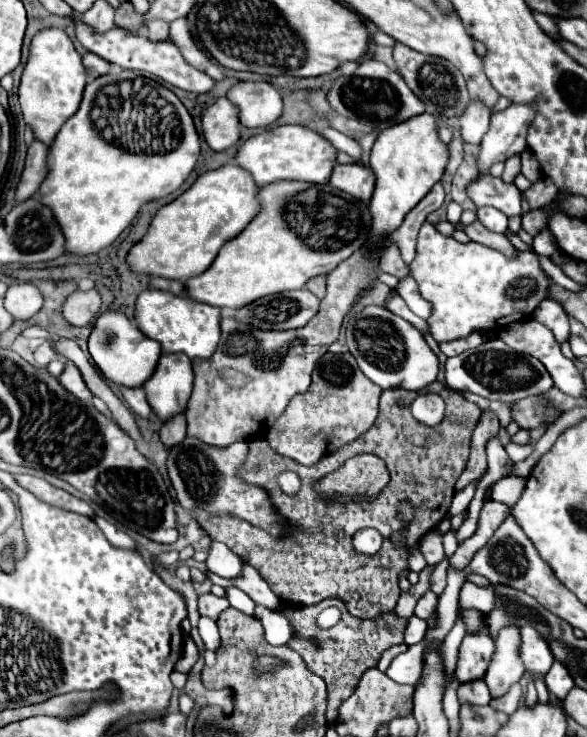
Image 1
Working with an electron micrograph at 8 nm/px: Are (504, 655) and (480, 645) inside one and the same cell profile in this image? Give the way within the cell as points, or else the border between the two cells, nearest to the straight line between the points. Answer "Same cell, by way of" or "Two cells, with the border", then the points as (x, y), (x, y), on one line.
Two cells, with the border (484, 679), (488, 666), (491, 664), (492, 654), (495, 650), (494, 640)

